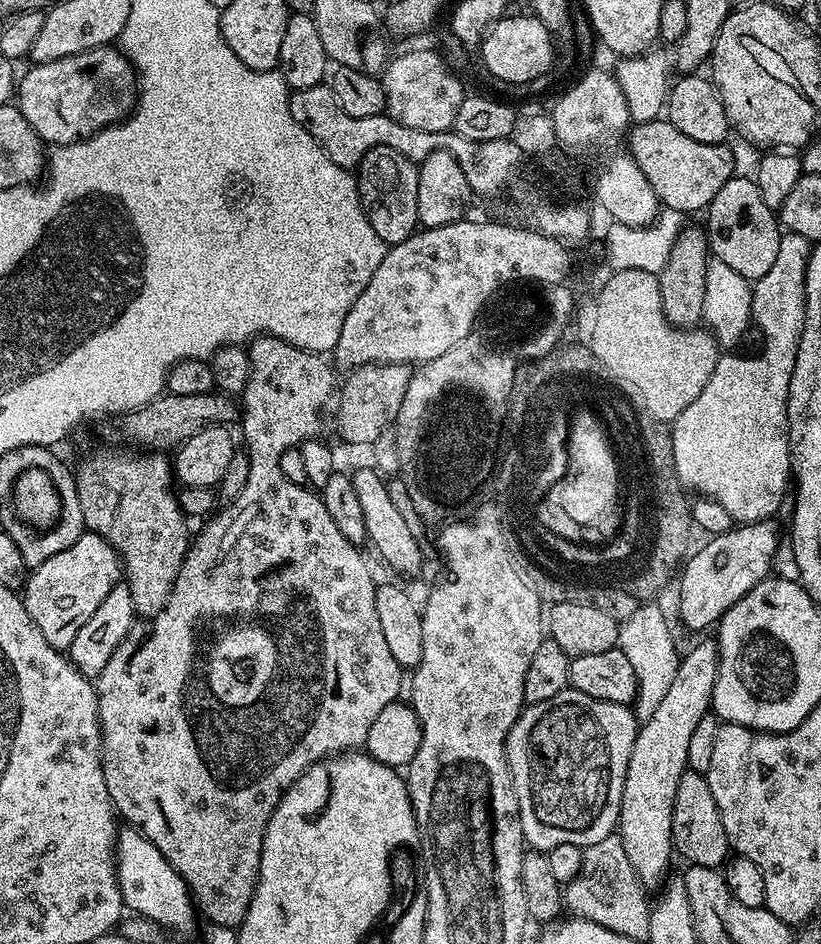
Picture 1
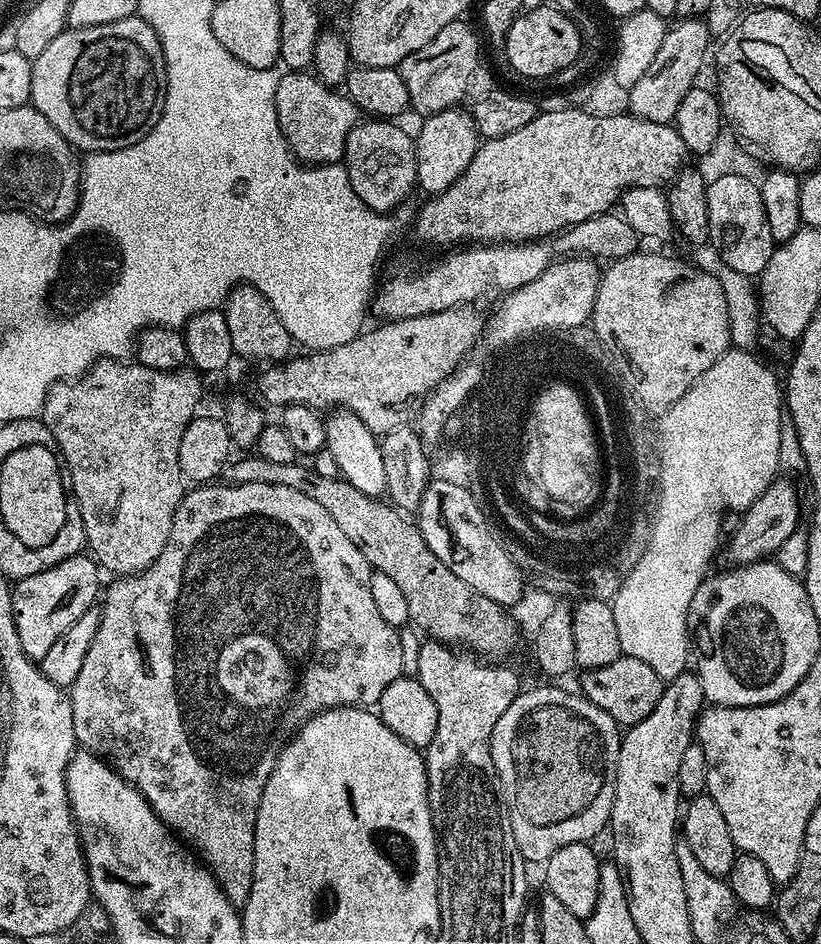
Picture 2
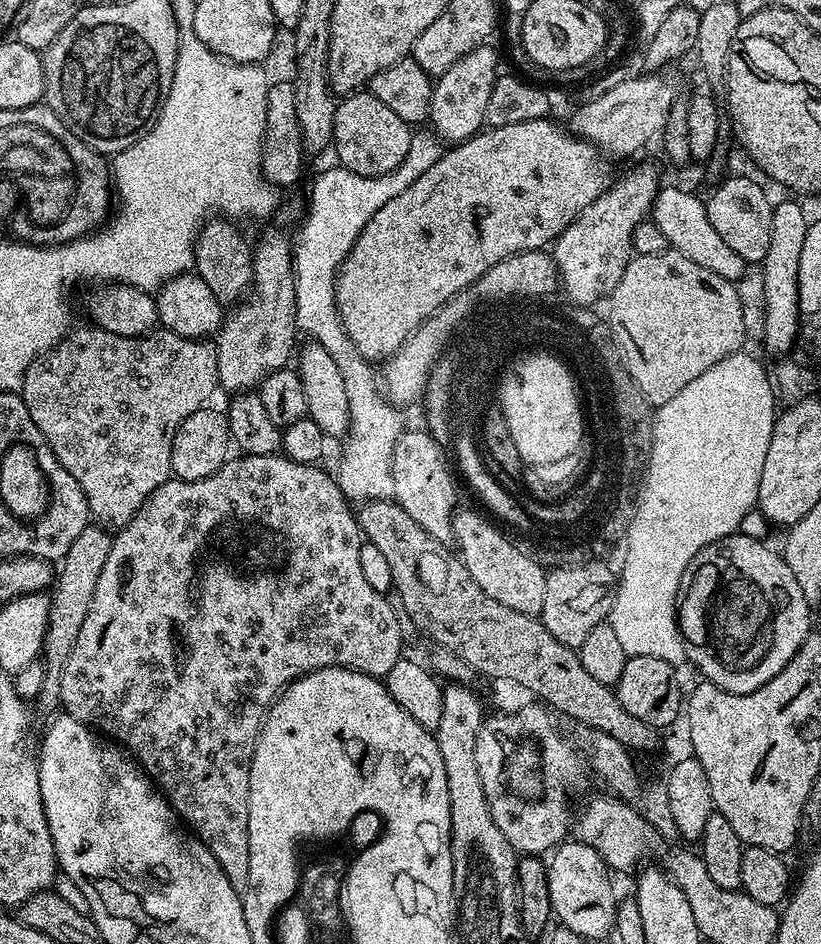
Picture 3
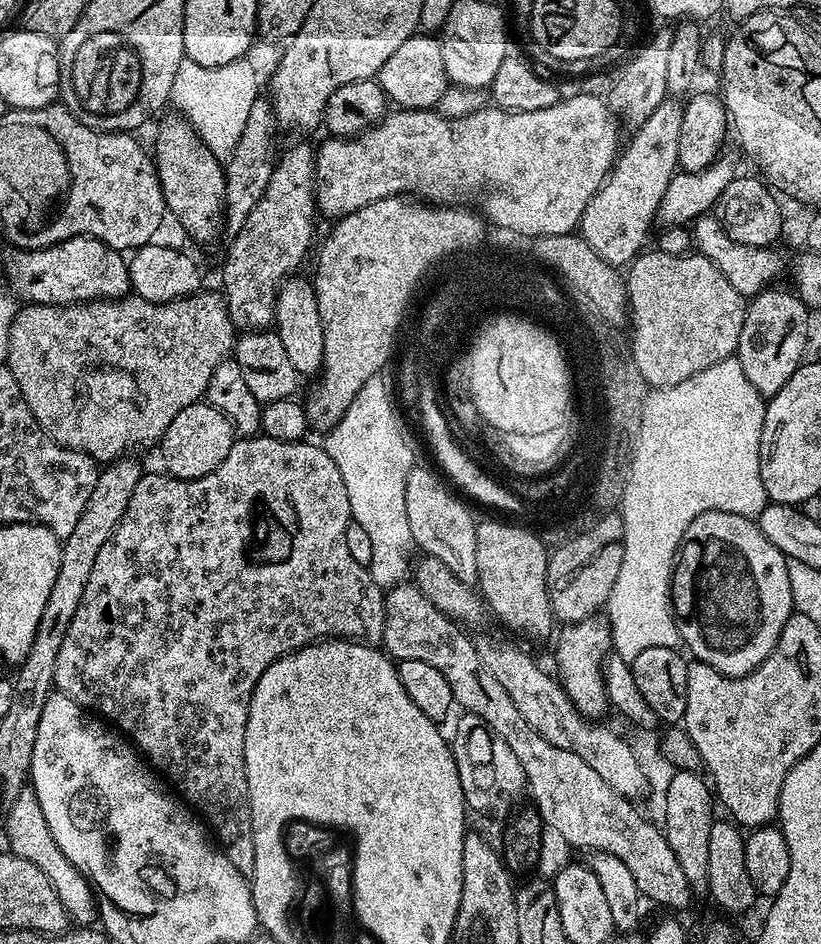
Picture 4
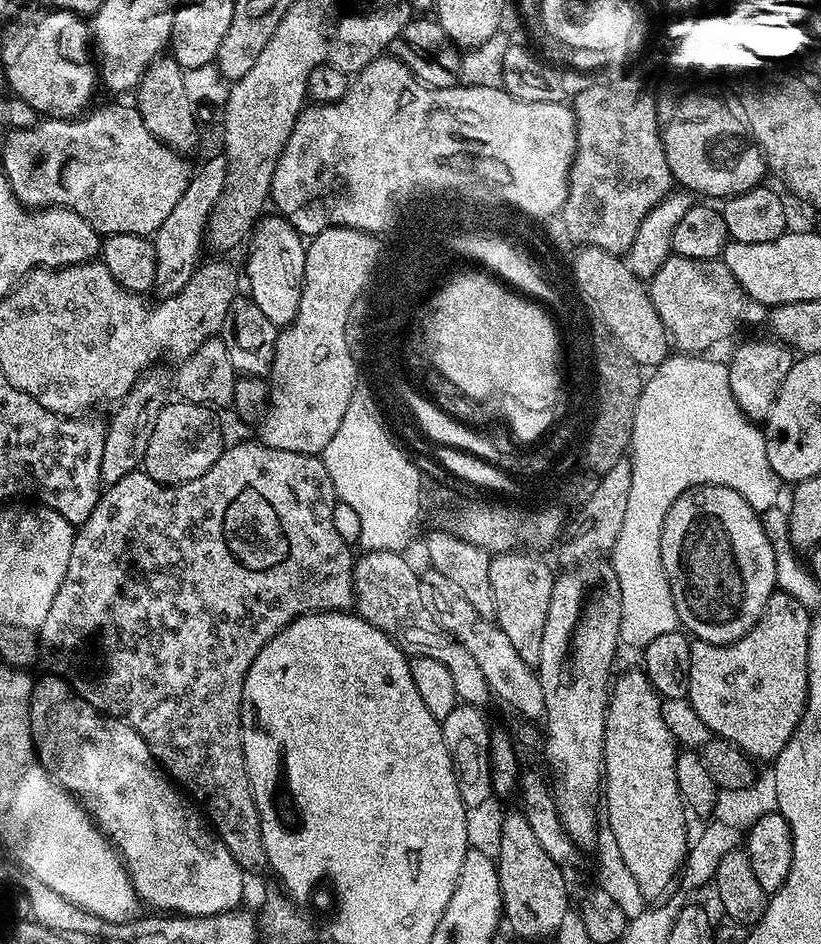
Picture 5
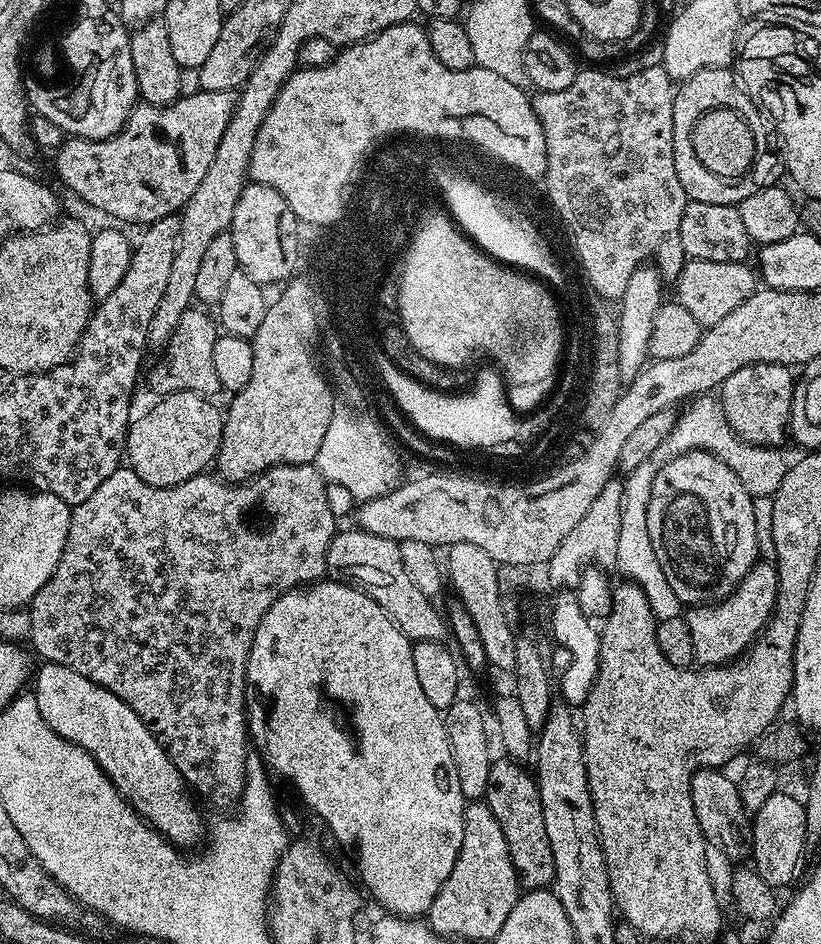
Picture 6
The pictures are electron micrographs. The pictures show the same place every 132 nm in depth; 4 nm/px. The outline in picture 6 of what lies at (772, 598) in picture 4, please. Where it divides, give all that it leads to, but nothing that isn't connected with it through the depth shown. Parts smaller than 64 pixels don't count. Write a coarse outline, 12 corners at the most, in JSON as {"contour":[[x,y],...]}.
{"contour":[[709,452],[656,469],[654,558],[681,605],[760,556],[754,497]]}

